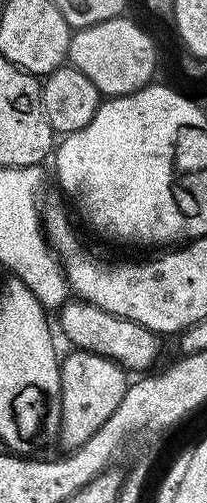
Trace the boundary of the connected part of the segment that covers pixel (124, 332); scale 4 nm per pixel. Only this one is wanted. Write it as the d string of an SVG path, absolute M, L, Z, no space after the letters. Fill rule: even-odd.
M76 297L61 304L55 315L55 323L61 326L61 331L73 342L72 346L78 351L99 353L108 359L114 359L129 373L145 373L157 359L161 351L162 340L157 332L148 331L130 319L115 317L95 305ZM57 315L57 319L56 319ZM161 342L161 343L160 343ZM137 371L137 372L133 372Z

